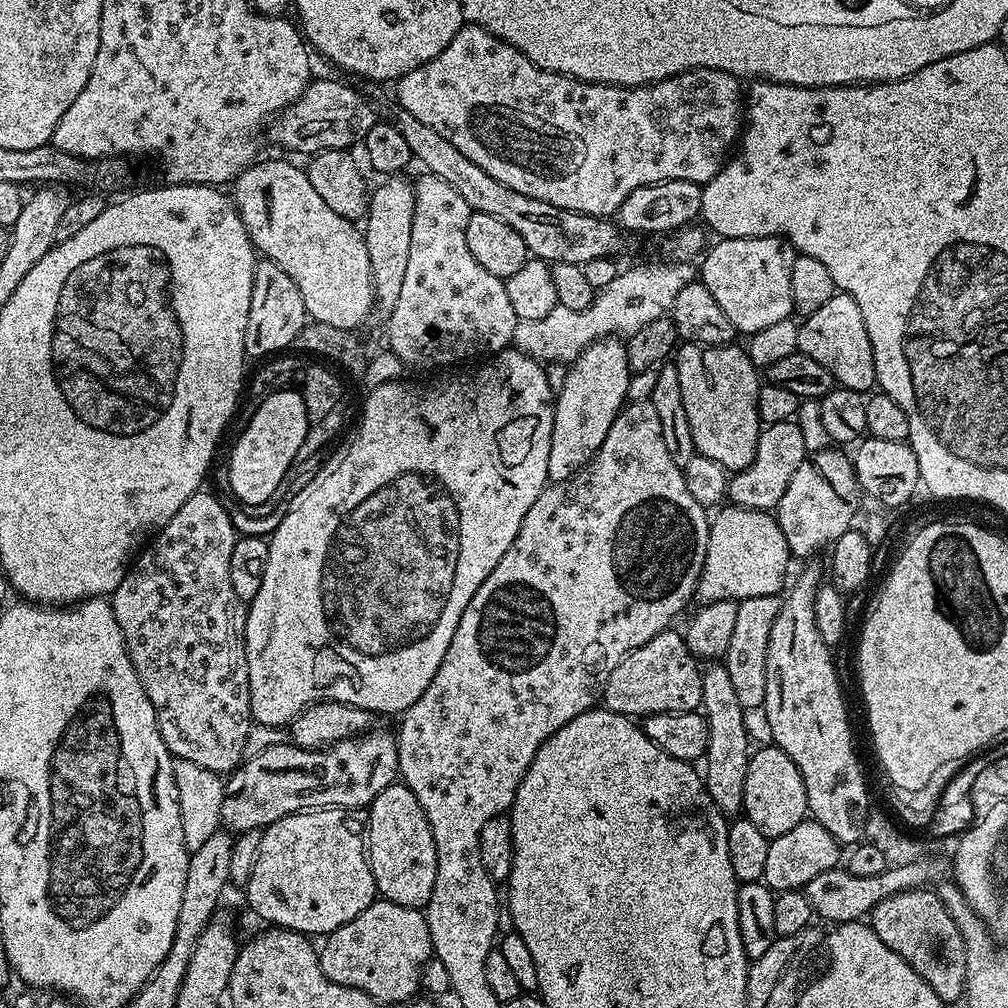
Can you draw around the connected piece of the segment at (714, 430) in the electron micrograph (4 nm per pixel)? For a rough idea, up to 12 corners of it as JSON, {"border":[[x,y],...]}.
{"border":[[735,343],[674,356],[696,451],[754,462],[762,376]]}

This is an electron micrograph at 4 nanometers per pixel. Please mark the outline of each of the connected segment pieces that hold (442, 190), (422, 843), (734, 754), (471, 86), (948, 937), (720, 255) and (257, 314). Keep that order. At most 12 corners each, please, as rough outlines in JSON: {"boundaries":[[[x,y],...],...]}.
{"boundaries":[[[414,184],[387,347],[409,369],[505,351],[506,286],[466,246],[473,210]],[[408,785],[366,809],[376,891],[423,909],[436,877],[430,822]],[[723,662],[702,672],[704,784],[725,817],[744,811],[746,710]],[[465,23],[394,96],[502,186],[612,218],[720,173],[741,81],[620,88]],[[935,891],[872,908],[874,934],[938,998],[965,995],[962,934]],[[783,236],[720,238],[699,283],[737,333],[793,315]],[[257,259],[245,357],[292,348],[310,320],[302,293]]]}

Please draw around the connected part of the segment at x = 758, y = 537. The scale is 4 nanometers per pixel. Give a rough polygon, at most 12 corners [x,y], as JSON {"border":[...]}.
{"border":[[721,507],[695,599],[777,595],[790,553],[775,515]]}

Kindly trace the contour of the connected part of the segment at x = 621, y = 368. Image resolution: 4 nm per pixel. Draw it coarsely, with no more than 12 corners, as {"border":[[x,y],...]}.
{"border":[[623,339],[571,361],[554,400],[548,479],[606,442],[633,371]]}

